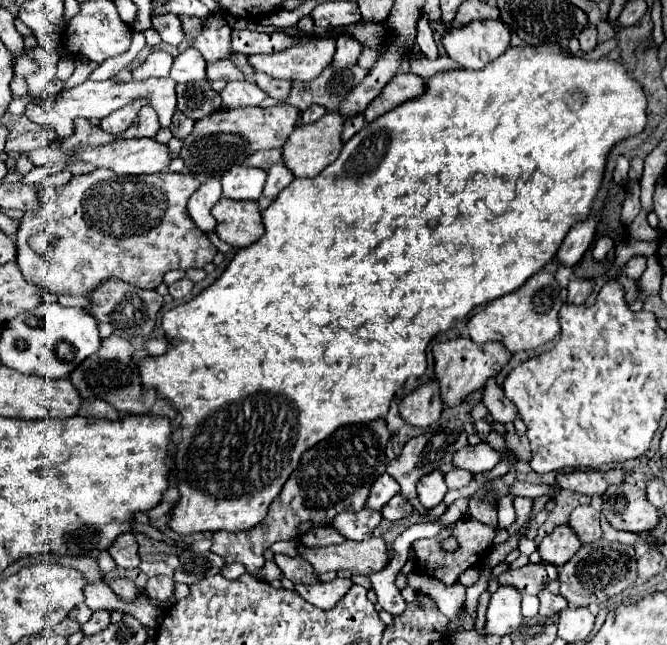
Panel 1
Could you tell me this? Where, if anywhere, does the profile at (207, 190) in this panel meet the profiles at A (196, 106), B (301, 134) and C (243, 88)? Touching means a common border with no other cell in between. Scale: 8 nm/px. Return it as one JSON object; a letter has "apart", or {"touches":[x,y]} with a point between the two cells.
{"A":"apart","B":"apart","C":"apart"}

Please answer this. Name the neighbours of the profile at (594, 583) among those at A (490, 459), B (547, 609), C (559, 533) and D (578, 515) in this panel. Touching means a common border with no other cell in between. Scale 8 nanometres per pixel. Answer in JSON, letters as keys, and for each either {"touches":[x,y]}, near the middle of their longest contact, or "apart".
{"A":"apart","B":{"touches":[564,598]},"C":{"touches":[572,556]},"D":{"touches":[591,541]}}

